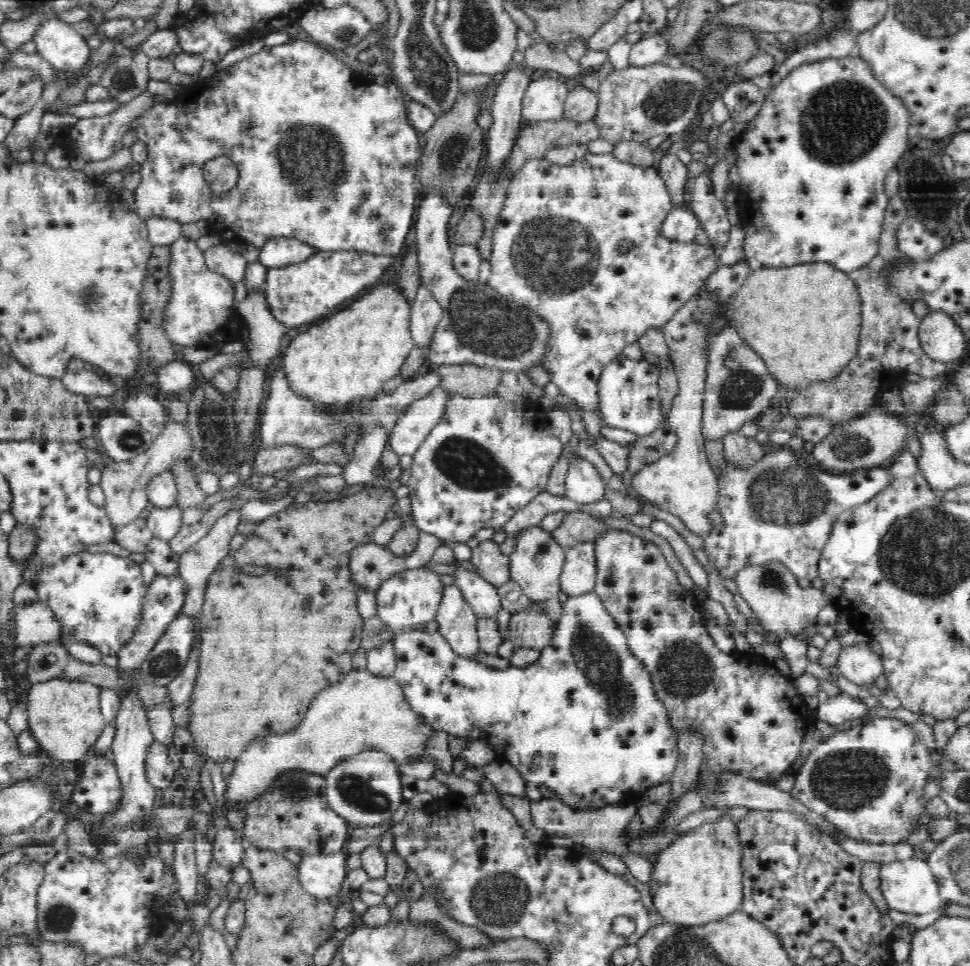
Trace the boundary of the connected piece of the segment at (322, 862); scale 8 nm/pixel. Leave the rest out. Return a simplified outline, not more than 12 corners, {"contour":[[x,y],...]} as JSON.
{"contour":[[348,847],[297,865],[306,892],[324,901],[346,889]]}

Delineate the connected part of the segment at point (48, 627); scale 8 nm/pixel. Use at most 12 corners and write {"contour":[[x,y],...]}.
{"contour":[[43,602],[15,611],[15,645],[59,641],[62,627]]}

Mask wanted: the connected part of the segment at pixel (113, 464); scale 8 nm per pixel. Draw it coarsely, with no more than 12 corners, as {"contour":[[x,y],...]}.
{"contour":[[169,416],[129,461],[106,460],[100,486],[114,530],[136,520],[149,482],[192,458],[185,423]]}

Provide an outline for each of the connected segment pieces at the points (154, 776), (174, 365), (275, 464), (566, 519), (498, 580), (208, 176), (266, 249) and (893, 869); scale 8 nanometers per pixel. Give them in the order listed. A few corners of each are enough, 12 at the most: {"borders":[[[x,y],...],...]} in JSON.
{"borders":[[[155,740],[144,766],[160,793],[172,784],[177,768],[168,750]],[[178,356],[156,370],[169,396],[196,383],[192,366]],[[289,444],[260,449],[251,470],[272,475],[311,463],[310,452]],[[583,511],[565,513],[551,533],[564,549],[608,526]],[[493,540],[471,550],[476,572],[495,587],[510,580],[510,557]],[[227,156],[204,164],[210,191],[224,196],[239,182],[240,173]],[[279,237],[260,249],[269,269],[304,262],[317,250],[294,238]],[[917,857],[881,863],[889,908],[926,914],[942,906],[938,881]]]}

